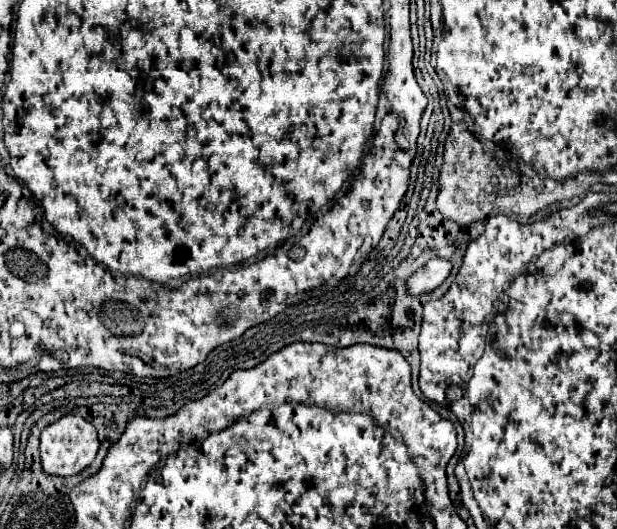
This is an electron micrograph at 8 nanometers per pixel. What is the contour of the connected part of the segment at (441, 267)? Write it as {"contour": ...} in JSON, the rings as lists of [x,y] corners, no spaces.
{"contour":[[[431,259],[427,265],[419,267],[409,279],[407,279],[407,293],[413,297],[419,297],[423,293],[435,291],[451,271],[451,263],[447,259]]]}

